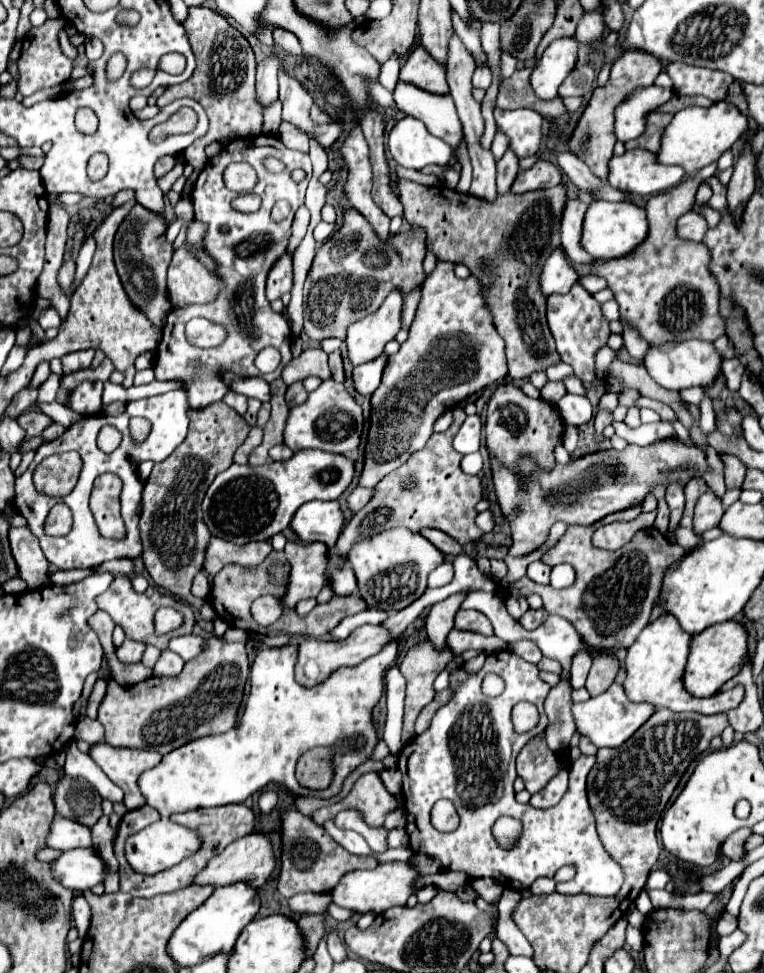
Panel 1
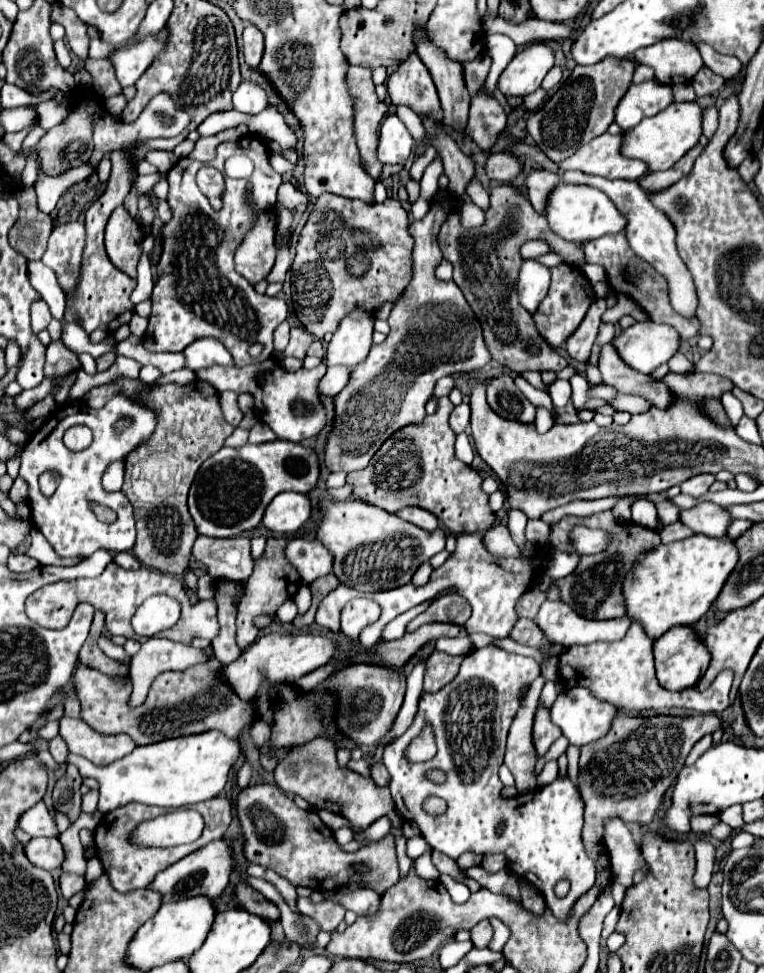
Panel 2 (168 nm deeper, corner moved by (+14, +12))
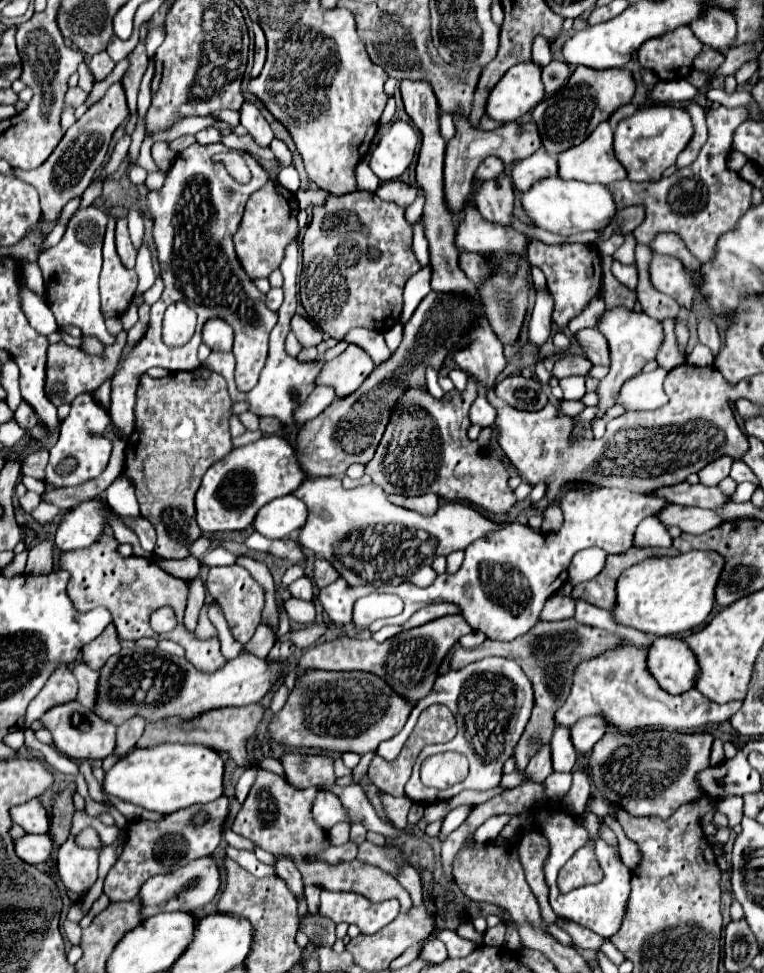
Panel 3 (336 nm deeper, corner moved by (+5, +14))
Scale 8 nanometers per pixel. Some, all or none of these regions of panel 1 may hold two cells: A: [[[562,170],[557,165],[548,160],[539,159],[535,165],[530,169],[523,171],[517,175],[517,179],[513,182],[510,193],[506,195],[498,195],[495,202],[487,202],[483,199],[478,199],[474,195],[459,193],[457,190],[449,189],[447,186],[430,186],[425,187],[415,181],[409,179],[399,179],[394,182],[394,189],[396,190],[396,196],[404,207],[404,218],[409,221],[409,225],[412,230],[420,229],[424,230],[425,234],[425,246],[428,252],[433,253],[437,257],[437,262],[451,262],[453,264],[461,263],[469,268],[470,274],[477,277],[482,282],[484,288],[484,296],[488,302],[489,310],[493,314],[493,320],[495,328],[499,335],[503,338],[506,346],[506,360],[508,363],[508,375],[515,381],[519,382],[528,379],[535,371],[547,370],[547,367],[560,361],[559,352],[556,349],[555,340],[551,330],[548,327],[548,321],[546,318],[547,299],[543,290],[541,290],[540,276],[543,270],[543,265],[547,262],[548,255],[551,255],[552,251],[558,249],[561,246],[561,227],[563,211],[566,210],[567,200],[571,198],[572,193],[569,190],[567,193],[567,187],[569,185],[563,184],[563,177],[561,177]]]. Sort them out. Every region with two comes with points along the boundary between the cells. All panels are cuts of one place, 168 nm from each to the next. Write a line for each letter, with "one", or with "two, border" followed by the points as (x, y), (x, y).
A: two, border (562, 183), (549, 188), (527, 192), (511, 192)

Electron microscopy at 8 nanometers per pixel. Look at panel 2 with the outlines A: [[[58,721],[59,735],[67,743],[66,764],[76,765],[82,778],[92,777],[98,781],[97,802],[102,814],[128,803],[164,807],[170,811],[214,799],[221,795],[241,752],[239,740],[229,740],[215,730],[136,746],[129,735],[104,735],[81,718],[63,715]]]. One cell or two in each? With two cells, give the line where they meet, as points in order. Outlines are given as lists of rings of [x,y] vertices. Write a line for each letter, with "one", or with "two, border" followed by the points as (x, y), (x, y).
A: two, border (135, 745), (129, 752), (117, 760), (102, 765), (95, 764), (78, 754), (68, 754)

